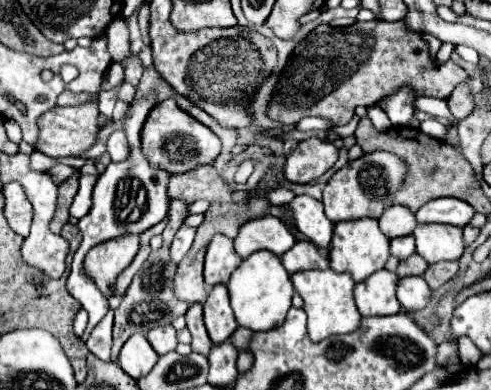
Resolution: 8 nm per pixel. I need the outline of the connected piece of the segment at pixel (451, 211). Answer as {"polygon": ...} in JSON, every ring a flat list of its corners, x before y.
{"polygon":[[443,197,433,199,423,205,421,211,417,211,419,223,447,223,455,227,465,227,473,217,473,207,469,207,465,201,455,197]]}

